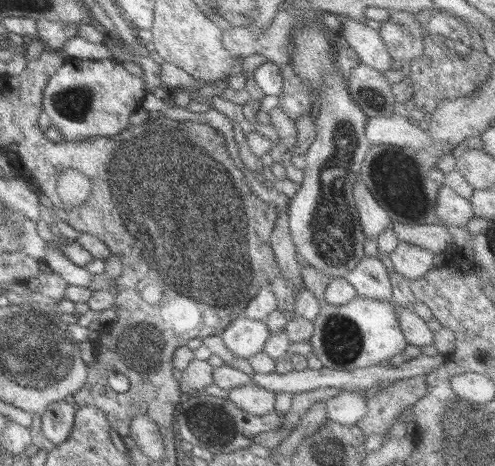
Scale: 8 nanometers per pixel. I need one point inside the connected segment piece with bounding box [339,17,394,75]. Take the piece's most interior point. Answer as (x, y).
(366, 42)

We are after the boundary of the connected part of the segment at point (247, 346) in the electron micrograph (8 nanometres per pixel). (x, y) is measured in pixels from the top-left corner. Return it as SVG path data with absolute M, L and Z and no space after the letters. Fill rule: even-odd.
M240 314L220 336L234 357L248 360L263 351L270 334L266 322L248 320L244 314Z

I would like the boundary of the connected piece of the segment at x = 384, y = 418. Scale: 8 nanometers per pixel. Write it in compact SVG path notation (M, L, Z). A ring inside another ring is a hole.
M420 374L412 378L404 378L396 381L380 392L368 397L366 401L366 414L355 424L366 437L385 436L396 422L396 418L404 412L405 407L413 405L427 393L427 374Z

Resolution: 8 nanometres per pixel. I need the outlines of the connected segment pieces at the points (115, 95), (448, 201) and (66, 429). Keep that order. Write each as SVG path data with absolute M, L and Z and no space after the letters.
M66 57L50 77L42 95L42 110L48 114L51 126L58 128L64 141L85 141L96 137L113 137L130 126L130 116L142 108L142 102L147 94L142 74L134 76L124 64L112 60L80 60Z
M443 185L436 197L436 215L444 226L465 228L474 212L466 198L461 198L448 185Z
M66 401L49 404L41 414L41 438L48 438L55 445L64 442L75 423L76 405Z

